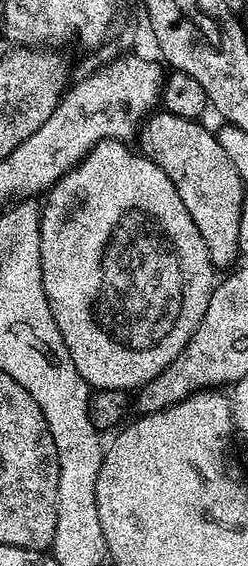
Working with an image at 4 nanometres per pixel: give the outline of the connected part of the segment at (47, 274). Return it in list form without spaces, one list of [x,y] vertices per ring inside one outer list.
[[[103,140],[92,148],[91,153],[78,166],[70,168],[49,189],[45,199],[47,201],[42,201],[39,217],[41,282],[45,286],[45,298],[57,322],[57,330],[61,330],[61,338],[65,338],[65,350],[69,350],[69,358],[73,358],[77,374],[81,374],[81,378],[85,378],[92,389],[138,390],[174,362],[177,354],[185,350],[201,318],[205,318],[205,306],[209,306],[209,298],[217,283],[217,269],[209,258],[205,238],[201,238],[201,230],[193,226],[193,218],[189,218],[189,210],[185,210],[185,202],[181,202],[181,194],[177,194],[177,186],[173,186],[169,174],[165,174],[165,170],[161,170],[161,166],[154,164],[148,156],[121,140]]]

